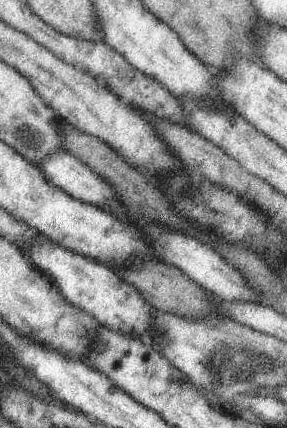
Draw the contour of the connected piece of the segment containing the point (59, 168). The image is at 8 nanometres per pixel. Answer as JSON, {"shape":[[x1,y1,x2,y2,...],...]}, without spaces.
{"shape":[[60,150,34,164,48,182,80,202,104,208,106,202,116,198,112,186,70,152]]}

